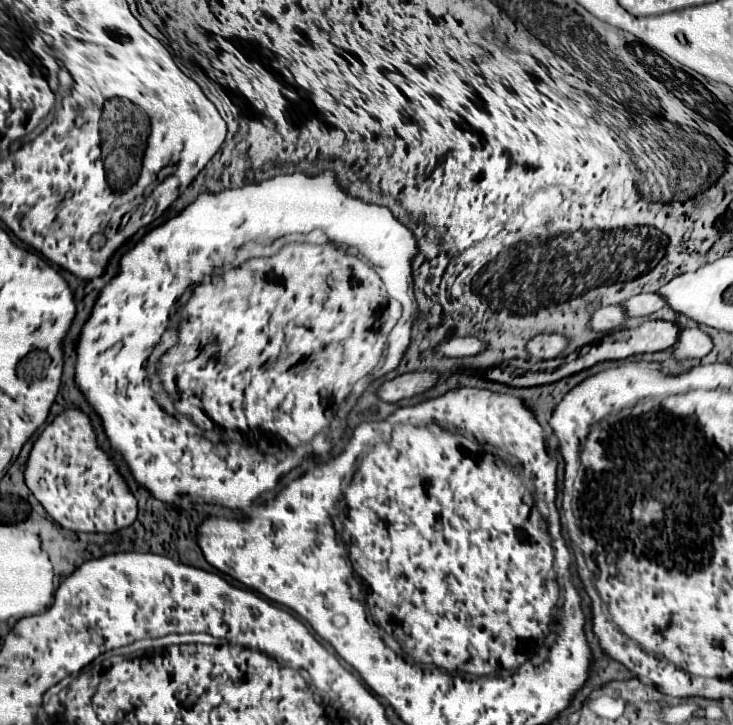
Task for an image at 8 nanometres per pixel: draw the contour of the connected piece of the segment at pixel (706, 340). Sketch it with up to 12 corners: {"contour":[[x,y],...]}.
{"contour":[[683,329],[673,357],[701,359],[713,347],[701,329]]}

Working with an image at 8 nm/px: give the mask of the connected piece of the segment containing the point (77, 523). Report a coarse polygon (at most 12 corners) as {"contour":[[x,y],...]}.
{"contour":[[57,415],[25,483],[65,529],[115,533],[137,497],[91,417]]}

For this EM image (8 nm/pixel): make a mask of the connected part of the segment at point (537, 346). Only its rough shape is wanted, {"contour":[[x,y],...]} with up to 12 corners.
{"contour":[[535,335],[525,345],[529,359],[555,359],[567,347],[561,335]]}

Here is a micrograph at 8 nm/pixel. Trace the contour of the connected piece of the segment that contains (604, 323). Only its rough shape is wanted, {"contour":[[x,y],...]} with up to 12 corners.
{"contour":[[621,305],[601,307],[591,317],[597,333],[619,329],[623,317]]}

